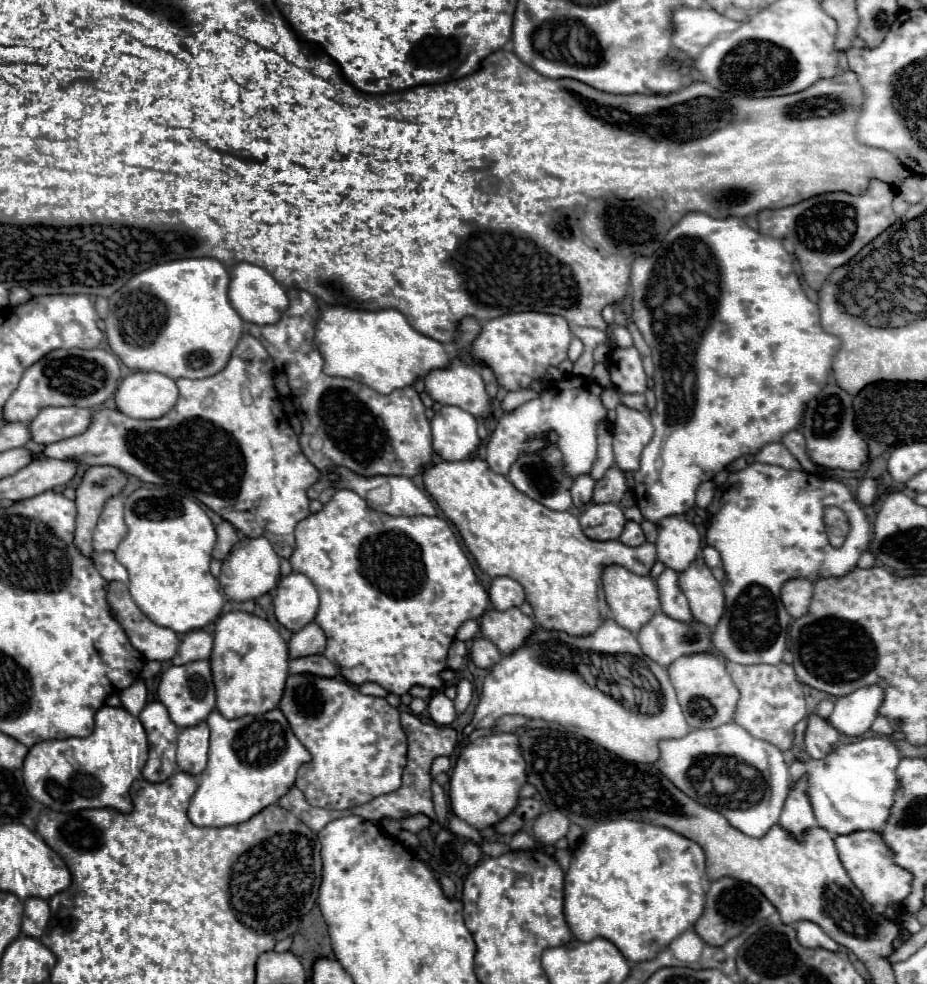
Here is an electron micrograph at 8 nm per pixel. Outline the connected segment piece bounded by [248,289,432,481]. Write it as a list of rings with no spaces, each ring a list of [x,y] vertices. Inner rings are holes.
[[[288,289],[290,305],[282,313],[278,323],[272,325],[250,325],[250,333],[262,339],[262,345],[274,359],[274,365],[288,375],[292,403],[296,407],[298,419],[302,421],[302,435],[300,435],[300,449],[310,459],[310,463],[330,481],[336,479],[330,473],[332,465],[342,465],[352,469],[358,475],[374,477],[374,475],[404,475],[414,477],[420,473],[422,467],[430,465],[432,459],[432,441],[430,441],[430,423],[424,415],[424,403],[418,391],[410,385],[404,389],[396,389],[388,395],[376,393],[374,389],[342,377],[330,377],[322,371],[322,355],[314,343],[314,323],[318,317],[318,303],[316,299],[300,289]]]

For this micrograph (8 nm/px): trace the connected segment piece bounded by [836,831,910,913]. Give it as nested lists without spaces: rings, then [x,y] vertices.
[[[856,831],[854,835],[842,835],[836,839],[836,849],[850,879],[864,893],[864,899],[874,907],[874,911],[884,913],[888,903],[902,903],[902,899],[910,893],[910,875],[906,875],[900,867],[894,867],[890,851],[886,851],[886,845],[878,833]]]

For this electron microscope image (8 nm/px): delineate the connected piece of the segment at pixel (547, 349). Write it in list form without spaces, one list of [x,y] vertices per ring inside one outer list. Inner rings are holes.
[[[510,313],[502,315],[490,321],[484,321],[480,327],[478,337],[470,345],[470,357],[478,365],[486,365],[492,369],[496,381],[506,389],[506,391],[518,391],[518,389],[528,389],[532,381],[542,379],[548,367],[558,367],[568,353],[572,333],[566,323],[566,319],[556,317],[556,315],[542,315],[542,313]]]

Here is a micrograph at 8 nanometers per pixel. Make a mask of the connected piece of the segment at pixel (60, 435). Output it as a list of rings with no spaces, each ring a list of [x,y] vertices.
[[[46,407],[30,423],[36,443],[56,443],[84,433],[92,423],[92,409],[84,407]]]

